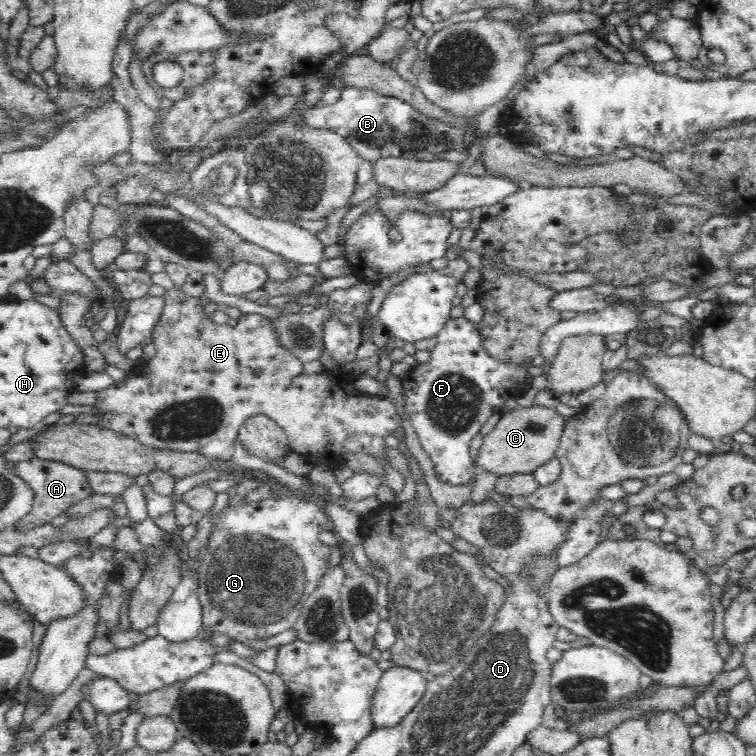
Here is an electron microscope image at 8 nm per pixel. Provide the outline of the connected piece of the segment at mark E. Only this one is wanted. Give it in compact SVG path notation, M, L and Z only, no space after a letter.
M173 287L172 289L166 289L164 297L164 310L162 310L162 316L156 324L156 328L152 330L152 336L150 340L155 344L156 355L148 362L144 364L144 368L140 368L140 372L136 372L136 375L129 374L129 377L125 382L115 382L105 388L104 390L97 392L97 399L95 402L96 408L98 408L100 420L97 422L97 426L105 428L106 430L113 430L118 434L129 436L134 440L137 440L144 446L150 448L165 448L166 450L176 450L180 452L200 453L206 458L230 460L233 452L234 445L239 435L240 427L244 424L247 418L254 415L264 413L264 415L270 417L276 421L280 427L286 432L288 437L289 452L298 453L308 459L314 465L330 465L334 470L342 467L345 464L345 459L342 457L344 452L353 453L365 453L370 454L374 458L382 457L386 459L384 454L384 438L389 434L393 435L394 431L400 427L401 417L396 411L396 406L392 403L391 398L386 398L380 395L368 395L363 394L353 385L353 381L357 374L353 372L346 372L342 369L338 372L329 372L328 370L322 370L322 372L314 374L304 374L303 363L295 356L294 353L288 351L286 347L280 345L280 339L278 339L278 333L274 331L272 323L268 321L268 317L257 313L243 313L238 319L235 326L232 325L217 325L212 321L210 316L207 316L202 310L204 306L200 305L199 298L192 298L180 288Z

